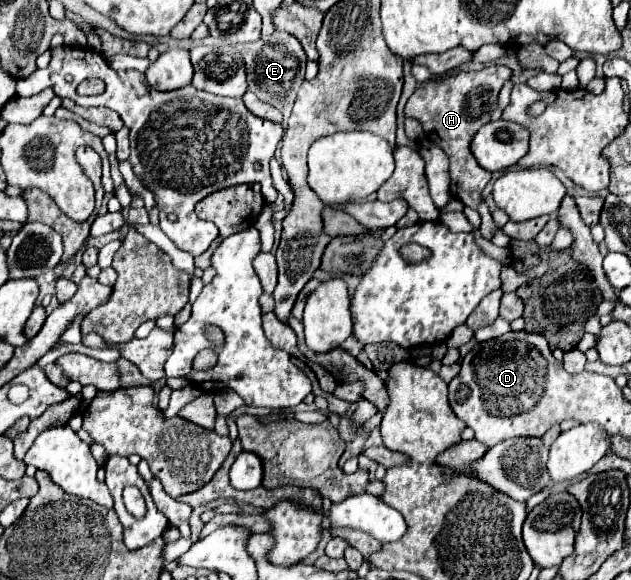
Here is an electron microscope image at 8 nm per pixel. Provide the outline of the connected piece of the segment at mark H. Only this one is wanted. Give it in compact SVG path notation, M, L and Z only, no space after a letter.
M488 66L488 68L476 70L476 72L460 72L444 82L428 82L428 84L420 86L410 96L410 100L406 102L406 108L404 108L406 118L408 116L418 118L426 136L434 136L432 142L438 144L450 158L452 196L480 212L480 216L482 216L480 232L484 238L490 238L496 230L496 224L488 212L488 206L482 200L482 190L488 184L492 174L488 170L480 168L478 162L474 160L474 156L470 152L470 140L478 132L480 126L490 122L490 112L496 110L494 102L498 100L498 92L500 92L502 84L510 80L510 76L512 76L512 70L506 66Z

